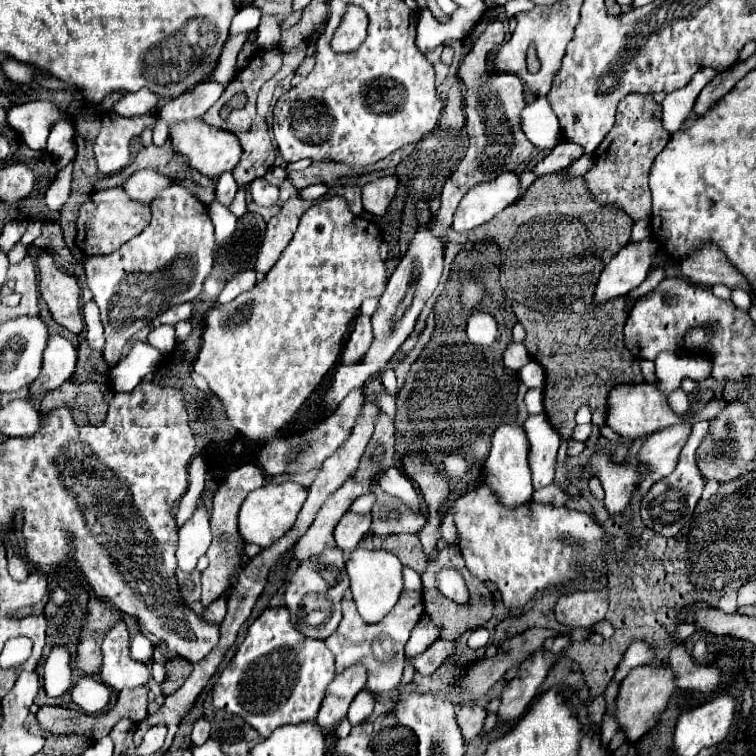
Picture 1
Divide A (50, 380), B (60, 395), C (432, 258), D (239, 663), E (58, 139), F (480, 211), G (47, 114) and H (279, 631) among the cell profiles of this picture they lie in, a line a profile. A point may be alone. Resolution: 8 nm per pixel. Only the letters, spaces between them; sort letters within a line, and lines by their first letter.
A
B
C
D H
E
F
G

